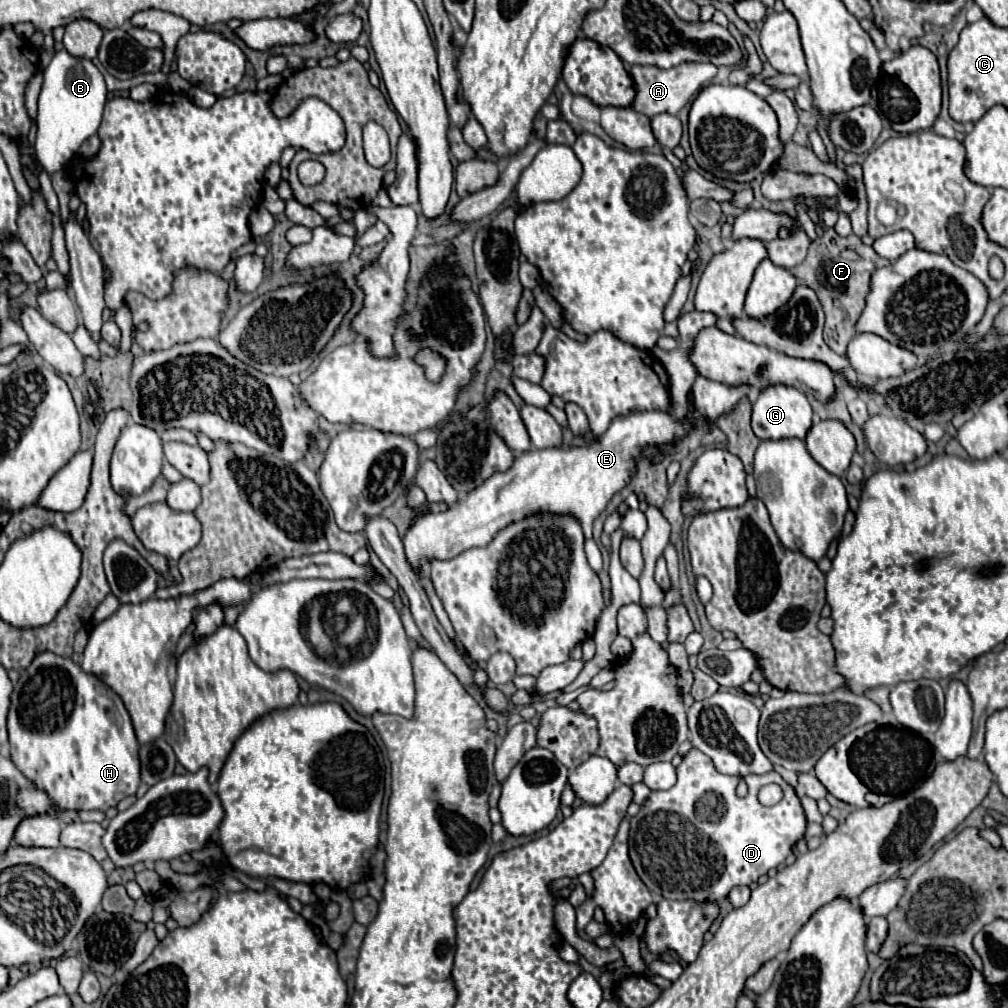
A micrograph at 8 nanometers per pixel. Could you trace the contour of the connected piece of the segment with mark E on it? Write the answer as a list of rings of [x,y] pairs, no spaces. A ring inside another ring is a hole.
[[[698,375],[691,393],[691,417],[681,421],[671,411],[633,411],[615,417],[609,429],[589,445],[549,447],[521,453],[505,473],[491,475],[481,487],[469,491],[465,499],[459,499],[447,511],[423,515],[403,537],[409,563],[417,571],[423,559],[453,559],[465,549],[487,545],[497,531],[535,513],[571,515],[581,523],[583,533],[589,539],[593,521],[605,511],[611,497],[635,475],[637,461],[643,457],[645,447],[651,445],[661,449],[663,445],[679,443],[693,433],[693,427],[705,425],[707,421],[715,423],[719,417],[729,415],[737,403],[751,393],[751,387],[725,385]]]

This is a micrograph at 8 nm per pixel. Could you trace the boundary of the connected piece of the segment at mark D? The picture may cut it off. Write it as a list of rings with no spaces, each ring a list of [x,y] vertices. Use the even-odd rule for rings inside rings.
[[[691,749],[677,767],[677,783],[669,791],[651,791],[639,813],[631,819],[629,857],[641,881],[651,889],[653,895],[663,899],[691,899],[697,903],[721,901],[733,887],[751,885],[761,875],[767,875],[769,869],[785,863],[793,851],[793,845],[805,835],[807,819],[801,801],[797,799],[793,787],[783,781],[777,771],[747,775],[743,781],[749,785],[749,795],[737,797],[735,789],[739,777],[719,773],[705,753]],[[767,783],[777,783],[783,787],[783,799],[773,807],[765,807],[757,799],[759,789]]]

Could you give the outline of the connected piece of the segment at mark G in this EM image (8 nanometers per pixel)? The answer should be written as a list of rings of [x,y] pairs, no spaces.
[[[769,385],[759,393],[757,401],[753,403],[751,427],[759,439],[783,439],[783,437],[805,439],[805,435],[813,423],[811,417],[813,417],[811,405],[799,389],[787,387],[787,385]]]

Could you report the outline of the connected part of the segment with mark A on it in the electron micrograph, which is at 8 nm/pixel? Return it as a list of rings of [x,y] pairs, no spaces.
[[[684,62],[671,69],[659,69],[651,65],[631,65],[629,77],[633,79],[635,87],[635,99],[631,103],[631,109],[647,117],[655,117],[659,113],[677,115],[693,95],[697,95],[705,85],[711,83],[717,72],[718,68],[712,63]]]

